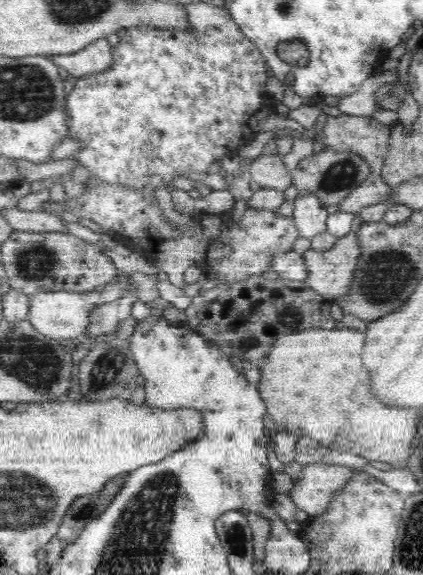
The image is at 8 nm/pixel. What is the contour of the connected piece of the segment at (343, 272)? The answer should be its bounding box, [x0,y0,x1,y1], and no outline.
[303,232,361,300]

